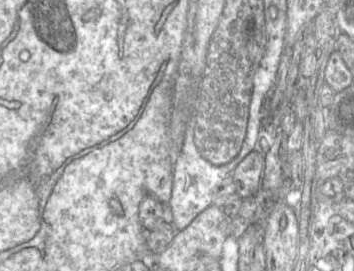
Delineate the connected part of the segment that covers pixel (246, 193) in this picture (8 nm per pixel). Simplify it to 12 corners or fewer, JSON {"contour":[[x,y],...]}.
{"contour":[[255,149],[232,172],[243,199],[260,189],[263,152]]}

